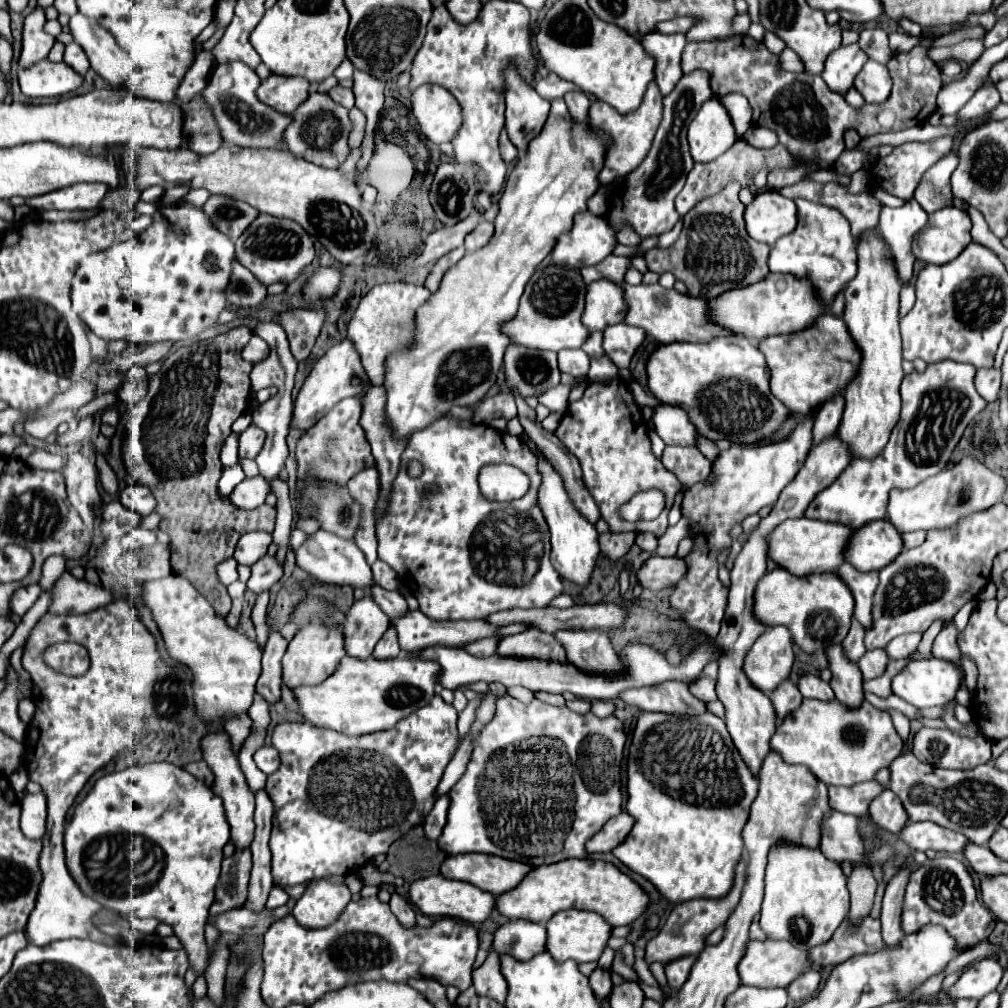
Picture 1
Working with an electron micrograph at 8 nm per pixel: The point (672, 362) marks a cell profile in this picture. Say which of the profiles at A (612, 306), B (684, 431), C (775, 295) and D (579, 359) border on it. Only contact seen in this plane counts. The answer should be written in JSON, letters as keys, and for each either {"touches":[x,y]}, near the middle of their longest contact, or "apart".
{"A":"apart","B":{"touches":[685,412]},"C":{"touches":[746,337]},"D":"apart"}

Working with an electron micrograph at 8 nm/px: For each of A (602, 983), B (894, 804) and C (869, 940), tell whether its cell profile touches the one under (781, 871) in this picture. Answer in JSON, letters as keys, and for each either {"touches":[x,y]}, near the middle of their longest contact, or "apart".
{"A":"apart","B":"apart","C":{"touches":[830,938]}}

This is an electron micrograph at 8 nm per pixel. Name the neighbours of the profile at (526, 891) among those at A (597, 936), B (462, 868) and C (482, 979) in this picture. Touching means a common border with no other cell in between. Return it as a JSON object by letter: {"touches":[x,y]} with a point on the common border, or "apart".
{"A":{"touches":[583,910]},"B":{"touches":[517,885]},"C":"apart"}

